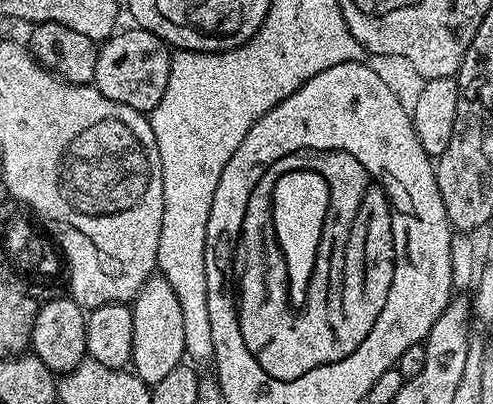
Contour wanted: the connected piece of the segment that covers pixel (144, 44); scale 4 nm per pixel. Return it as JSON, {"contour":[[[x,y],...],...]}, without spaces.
{"contour":[[[118,30],[98,46],[92,86],[103,93],[103,97],[119,101],[119,105],[131,105],[136,111],[152,113],[155,105],[159,105],[159,97],[163,97],[163,89],[167,89],[171,51],[155,33],[132,30]]]}

